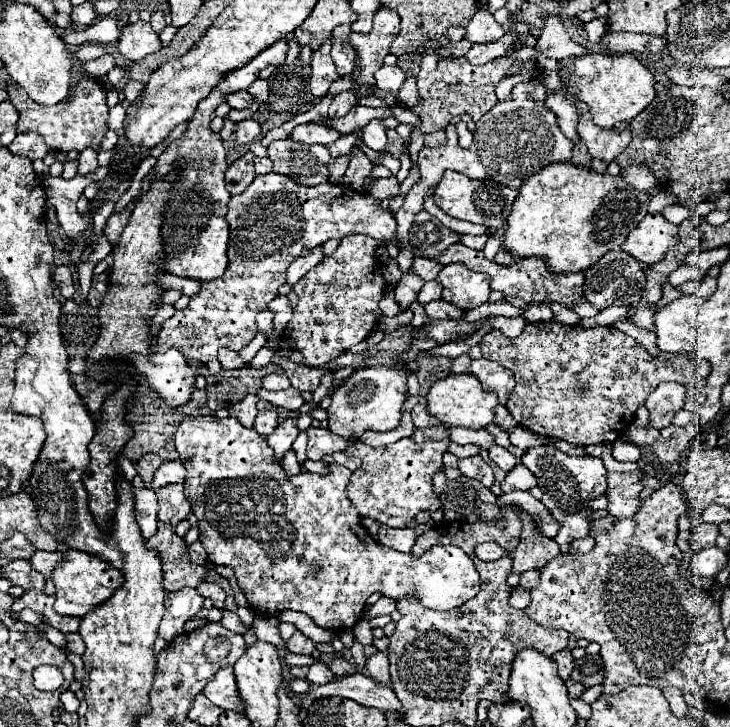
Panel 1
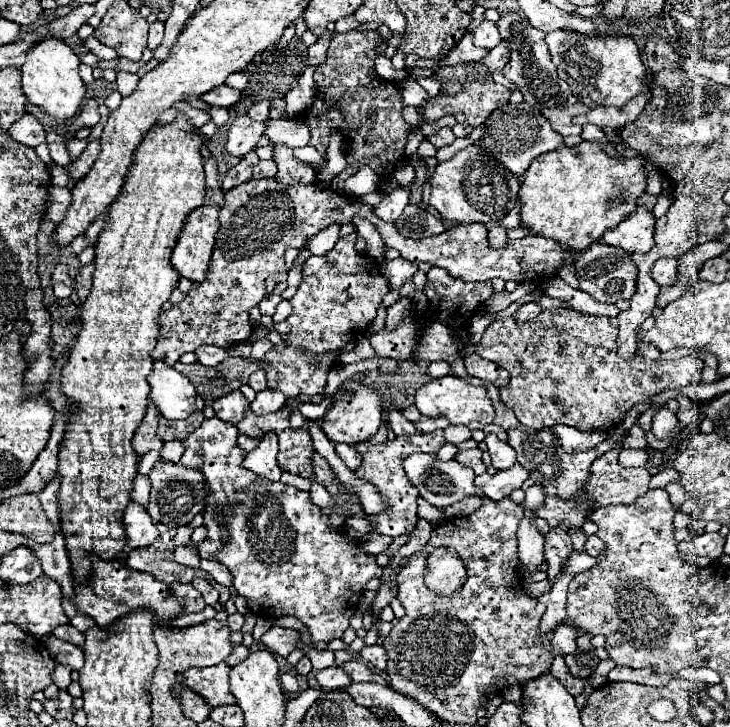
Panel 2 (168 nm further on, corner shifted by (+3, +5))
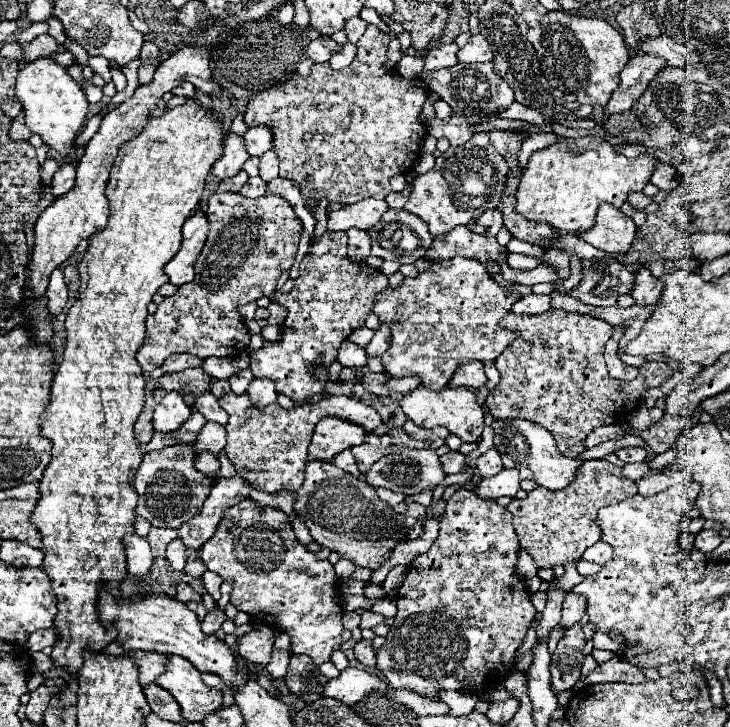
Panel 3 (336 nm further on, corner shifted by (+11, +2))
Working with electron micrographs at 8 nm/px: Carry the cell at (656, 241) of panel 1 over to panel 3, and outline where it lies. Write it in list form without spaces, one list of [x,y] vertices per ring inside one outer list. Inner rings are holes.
[[[602,204],[594,228],[580,234],[580,238],[602,252],[626,254],[636,238],[636,224],[620,208]]]

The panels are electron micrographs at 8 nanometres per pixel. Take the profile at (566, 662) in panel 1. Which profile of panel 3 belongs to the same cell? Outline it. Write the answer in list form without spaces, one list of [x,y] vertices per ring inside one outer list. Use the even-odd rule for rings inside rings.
[[[566,594],[564,606],[562,606],[562,620],[558,624],[558,628],[570,628],[576,622],[582,620],[586,612],[586,602],[582,596],[574,596],[574,594]]]

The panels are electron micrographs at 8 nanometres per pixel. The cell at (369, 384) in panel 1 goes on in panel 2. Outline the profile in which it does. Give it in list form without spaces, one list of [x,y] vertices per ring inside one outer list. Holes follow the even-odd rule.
[[[346,381],[340,385],[340,389],[334,393],[334,403],[330,407],[330,411],[326,411],[324,423],[320,423],[326,433],[326,437],[334,443],[348,443],[348,445],[356,445],[362,441],[368,441],[370,437],[376,435],[380,423],[382,423],[382,399],[376,391],[356,383],[356,381]]]

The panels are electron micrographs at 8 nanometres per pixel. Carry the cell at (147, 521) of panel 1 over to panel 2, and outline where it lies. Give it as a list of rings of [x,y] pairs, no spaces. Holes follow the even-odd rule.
[[[130,501],[130,505],[124,511],[124,529],[134,549],[150,547],[158,537],[158,529],[148,511],[134,501]]]

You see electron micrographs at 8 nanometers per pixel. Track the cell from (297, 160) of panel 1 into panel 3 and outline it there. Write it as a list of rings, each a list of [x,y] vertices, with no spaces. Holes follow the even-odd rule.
[[[274,178],[272,182],[268,182],[266,194],[284,196],[284,198],[290,202],[290,206],[294,208],[294,212],[298,214],[298,218],[304,222],[304,232],[302,232],[300,250],[298,250],[298,258],[302,258],[302,254],[308,252],[316,218],[314,218],[314,216],[310,214],[310,210],[304,206],[304,200],[302,200],[302,194],[300,194],[300,186],[298,186],[296,182],[292,182],[292,180],[286,180],[286,178]]]

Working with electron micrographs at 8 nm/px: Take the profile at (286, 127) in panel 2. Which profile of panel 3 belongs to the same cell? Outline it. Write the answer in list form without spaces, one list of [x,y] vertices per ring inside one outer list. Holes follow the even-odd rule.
[[[250,126],[244,134],[244,142],[248,154],[260,158],[272,148],[272,130],[268,130],[268,126]]]

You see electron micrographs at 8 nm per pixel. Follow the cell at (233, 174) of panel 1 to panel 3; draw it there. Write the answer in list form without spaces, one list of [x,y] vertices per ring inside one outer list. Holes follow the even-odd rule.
[[[240,170],[234,178],[228,178],[228,180],[220,182],[218,192],[238,192],[246,184],[246,180],[248,180],[248,174],[244,170]]]

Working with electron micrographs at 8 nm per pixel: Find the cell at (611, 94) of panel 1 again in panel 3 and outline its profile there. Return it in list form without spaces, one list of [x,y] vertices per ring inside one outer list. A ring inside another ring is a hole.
[[[564,10],[544,14],[540,26],[528,30],[528,40],[550,84],[564,94],[576,94],[580,104],[590,106],[604,106],[610,100],[612,92],[620,86],[620,70],[630,60],[624,38],[616,28],[600,18],[570,16]]]

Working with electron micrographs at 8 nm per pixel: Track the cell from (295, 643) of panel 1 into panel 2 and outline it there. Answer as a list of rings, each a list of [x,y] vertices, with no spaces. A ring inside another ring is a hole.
[[[272,625],[260,637],[260,645],[264,645],[266,649],[270,649],[272,653],[276,653],[280,657],[288,657],[296,649],[296,639],[298,639],[298,633],[294,629],[284,629],[284,627]]]

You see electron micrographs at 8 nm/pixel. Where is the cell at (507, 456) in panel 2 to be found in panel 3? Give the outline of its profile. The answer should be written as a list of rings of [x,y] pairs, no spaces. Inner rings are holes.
[[[490,448],[488,452],[484,452],[478,460],[476,460],[476,466],[478,466],[478,472],[480,476],[488,478],[488,476],[494,476],[498,474],[504,466],[502,466],[502,458],[500,458],[500,452],[496,448]]]

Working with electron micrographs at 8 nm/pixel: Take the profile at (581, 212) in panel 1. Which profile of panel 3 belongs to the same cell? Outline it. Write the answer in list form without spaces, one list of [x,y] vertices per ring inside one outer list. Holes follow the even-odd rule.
[[[584,136],[584,138],[568,138],[562,142],[556,142],[544,150],[538,150],[530,156],[528,166],[524,168],[524,174],[518,182],[516,192],[516,212],[532,222],[548,222],[556,232],[560,234],[582,234],[588,232],[594,226],[596,212],[600,204],[608,202],[616,208],[620,208],[630,190],[640,192],[644,184],[650,180],[652,172],[656,168],[656,158],[650,154],[640,154],[636,158],[626,158],[624,154],[616,152],[612,144],[598,136]]]

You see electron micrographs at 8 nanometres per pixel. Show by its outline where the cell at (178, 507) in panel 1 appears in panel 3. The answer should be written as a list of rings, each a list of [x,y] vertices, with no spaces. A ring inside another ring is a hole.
[[[184,444],[144,454],[134,480],[138,492],[136,514],[156,528],[180,528],[194,514],[198,514],[204,500],[210,494],[212,480],[196,470],[194,458],[196,458],[194,446]]]

